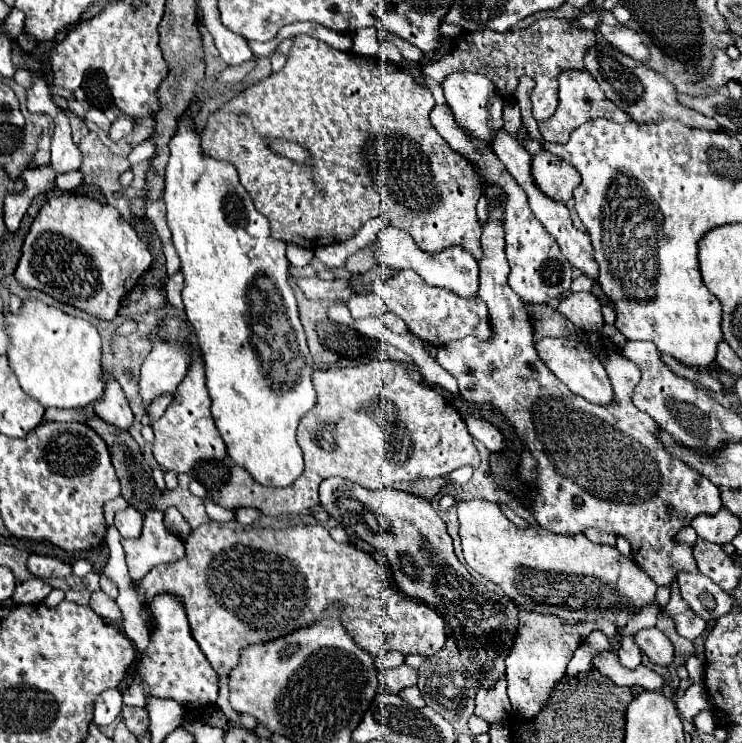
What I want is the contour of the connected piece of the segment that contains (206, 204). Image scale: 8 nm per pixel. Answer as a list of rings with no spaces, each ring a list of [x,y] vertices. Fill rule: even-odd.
[[[180,117],[178,129],[176,129],[174,137],[170,139],[170,159],[168,159],[166,177],[164,177],[164,201],[166,201],[168,227],[172,231],[172,243],[174,243],[174,249],[178,253],[180,261],[182,261],[182,273],[184,273],[182,303],[184,303],[184,313],[186,313],[186,319],[190,321],[190,325],[196,331],[196,341],[198,341],[198,347],[200,347],[202,359],[204,359],[206,387],[208,387],[208,393],[210,393],[210,399],[212,399],[212,417],[214,417],[214,423],[216,423],[216,427],[218,427],[218,431],[220,431],[220,435],[226,445],[227,454],[233,463],[240,465],[242,469],[246,469],[256,483],[266,485],[266,487],[288,487],[288,485],[292,485],[294,479],[298,479],[302,475],[302,469],[304,469],[302,449],[296,443],[296,427],[298,427],[302,415],[308,409],[314,407],[316,391],[312,387],[312,371],[314,371],[312,369],[312,355],[308,351],[306,335],[304,335],[302,323],[298,319],[298,307],[296,307],[294,291],[288,285],[286,243],[284,241],[276,241],[270,235],[268,219],[254,209],[250,195],[246,193],[246,189],[238,181],[234,165],[224,163],[224,161],[216,161],[216,159],[208,157],[202,151],[200,137],[198,137],[196,129],[192,127],[192,121],[186,119],[186,117]]]

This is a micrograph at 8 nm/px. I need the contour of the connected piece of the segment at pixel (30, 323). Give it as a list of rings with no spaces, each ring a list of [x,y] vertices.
[[[24,299],[18,313],[4,313],[4,331],[8,335],[6,357],[20,387],[44,407],[78,409],[102,395],[100,335],[92,323],[66,315],[40,299]]]

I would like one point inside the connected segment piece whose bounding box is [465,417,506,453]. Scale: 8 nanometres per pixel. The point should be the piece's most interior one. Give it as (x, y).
(482, 430)

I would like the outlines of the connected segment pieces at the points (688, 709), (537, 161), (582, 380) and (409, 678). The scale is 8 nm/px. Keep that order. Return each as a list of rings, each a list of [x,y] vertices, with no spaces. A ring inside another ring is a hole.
[[[692,685],[684,691],[684,695],[676,703],[678,711],[688,719],[694,721],[694,715],[700,711],[712,711],[712,703],[708,699],[708,693],[704,691],[704,685]]]
[[[542,151],[532,157],[532,179],[536,187],[554,201],[568,203],[580,183],[580,173],[560,157]]]
[[[542,339],[536,343],[538,355],[544,361],[544,365],[576,395],[584,397],[590,403],[596,405],[608,405],[614,401],[614,389],[608,379],[606,369],[602,367],[598,355],[592,355],[582,341],[578,339]]]
[[[406,663],[396,667],[396,669],[388,669],[384,671],[382,675],[382,687],[390,693],[398,693],[400,689],[404,687],[412,687],[417,684],[418,680],[418,671],[408,667]]]

